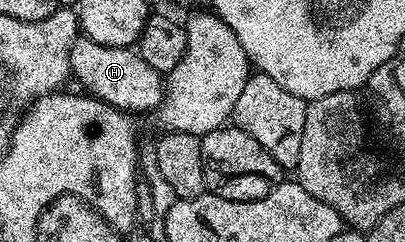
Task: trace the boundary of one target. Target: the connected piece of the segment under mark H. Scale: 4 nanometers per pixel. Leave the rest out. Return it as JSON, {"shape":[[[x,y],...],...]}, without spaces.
{"shape":[[[78,37],[71,45],[69,70],[72,78],[78,79],[88,94],[94,99],[102,99],[116,111],[153,113],[161,106],[161,99],[165,95],[162,72],[151,69],[151,65],[147,65],[147,61],[143,61],[141,54],[133,47],[99,45],[99,41]]]}

